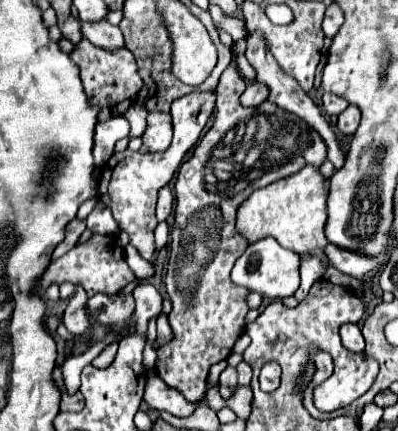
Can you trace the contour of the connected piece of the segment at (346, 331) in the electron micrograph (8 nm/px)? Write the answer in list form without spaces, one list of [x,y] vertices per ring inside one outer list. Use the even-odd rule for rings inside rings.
[[[346,323],[340,327],[340,339],[342,339],[342,345],[352,351],[352,353],[362,353],[364,351],[364,337],[358,329],[358,325],[354,323]]]

